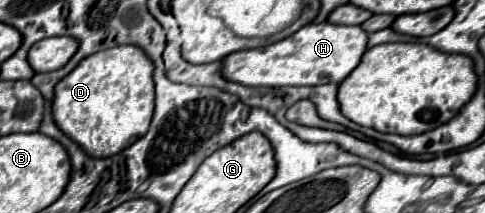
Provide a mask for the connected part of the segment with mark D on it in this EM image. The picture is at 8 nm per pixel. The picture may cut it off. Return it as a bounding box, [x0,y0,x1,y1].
[53,46,153,158]

